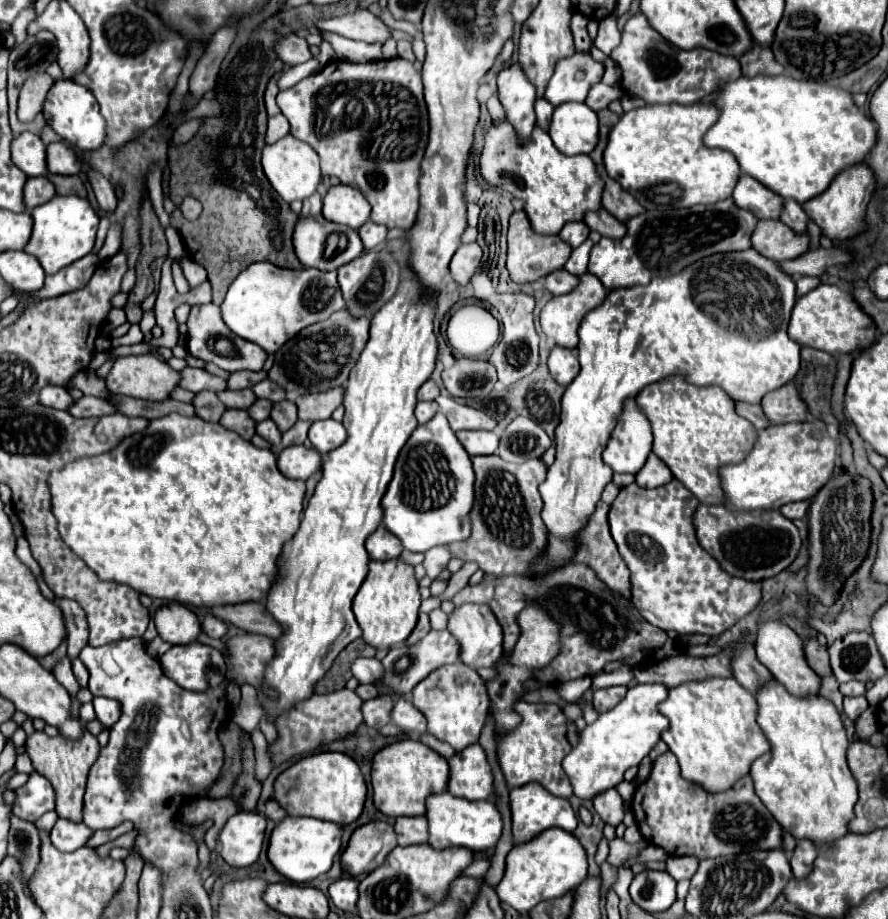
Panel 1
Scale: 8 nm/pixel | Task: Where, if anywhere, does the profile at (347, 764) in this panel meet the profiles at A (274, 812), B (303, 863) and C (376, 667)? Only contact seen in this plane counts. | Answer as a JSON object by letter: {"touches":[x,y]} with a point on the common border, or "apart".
{"A":{"touches":[280,806]},"B":{"touches":[315,818]},"C":"apart"}

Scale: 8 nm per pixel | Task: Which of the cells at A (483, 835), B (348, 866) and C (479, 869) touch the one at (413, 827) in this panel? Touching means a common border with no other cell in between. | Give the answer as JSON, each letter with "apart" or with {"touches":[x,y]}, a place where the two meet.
{"A":{"touches":[427,827]},"B":{"touches":[395,834]},"C":"apart"}

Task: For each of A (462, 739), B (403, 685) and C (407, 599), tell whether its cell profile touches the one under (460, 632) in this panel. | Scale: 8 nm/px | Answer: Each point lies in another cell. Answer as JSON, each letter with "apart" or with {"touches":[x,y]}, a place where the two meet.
{"A":{"touches":[467,665]},"B":{"touches":[457,640]},"C":"apart"}

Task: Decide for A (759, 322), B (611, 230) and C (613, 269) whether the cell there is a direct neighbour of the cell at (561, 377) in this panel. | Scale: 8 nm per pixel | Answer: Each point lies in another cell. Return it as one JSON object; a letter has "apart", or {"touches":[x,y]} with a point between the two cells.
{"A":{"touches":[579,369]},"B":"apart","C":"apart"}

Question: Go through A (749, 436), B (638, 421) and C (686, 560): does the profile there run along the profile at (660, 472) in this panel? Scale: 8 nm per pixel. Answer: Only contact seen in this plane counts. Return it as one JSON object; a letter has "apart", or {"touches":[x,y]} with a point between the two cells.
{"A":{"touches":[664,463]},"B":{"touches":[643,463]},"C":{"touches":[654,486]}}

